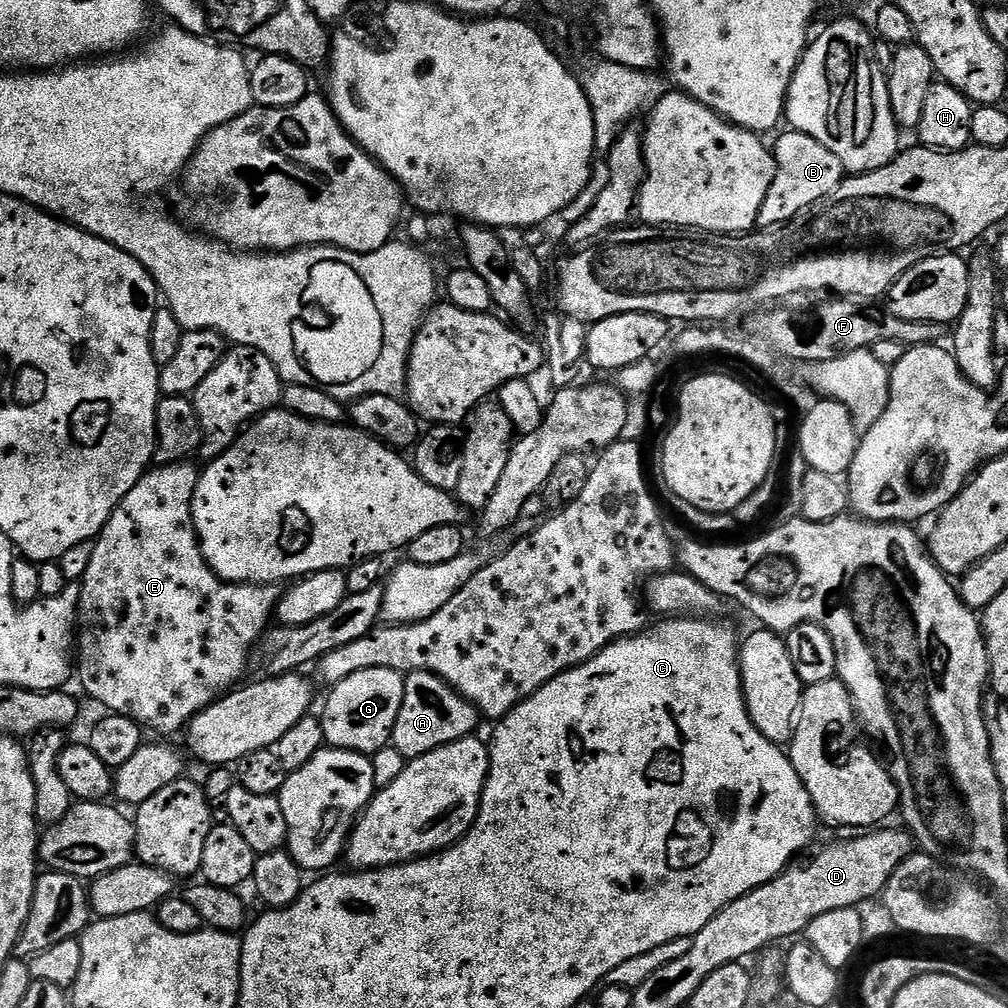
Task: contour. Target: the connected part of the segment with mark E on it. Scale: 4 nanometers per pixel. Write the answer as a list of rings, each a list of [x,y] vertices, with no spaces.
[[[192,462],[165,464],[145,472],[134,490],[122,498],[120,505],[113,510],[112,517],[104,523],[104,529],[92,544],[90,566],[86,566],[86,574],[80,584],[78,676],[80,672],[80,684],[85,694],[97,700],[109,713],[130,718],[145,729],[153,728],[156,732],[176,732],[179,728],[181,731],[203,708],[208,708],[217,698],[235,689],[245,679],[244,671],[249,671],[252,650],[269,627],[278,603],[275,587],[267,584],[229,584],[221,582],[212,573],[211,566],[204,560],[200,541],[196,538],[196,527],[192,525],[192,495],[199,480],[200,472]]]

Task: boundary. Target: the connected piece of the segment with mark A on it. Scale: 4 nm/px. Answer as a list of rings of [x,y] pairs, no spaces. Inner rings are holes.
[[[409,672],[404,678],[402,710],[398,710],[390,744],[408,760],[416,760],[430,750],[473,735],[479,720],[482,720],[481,713],[465,696],[459,696],[445,680],[432,672]]]

